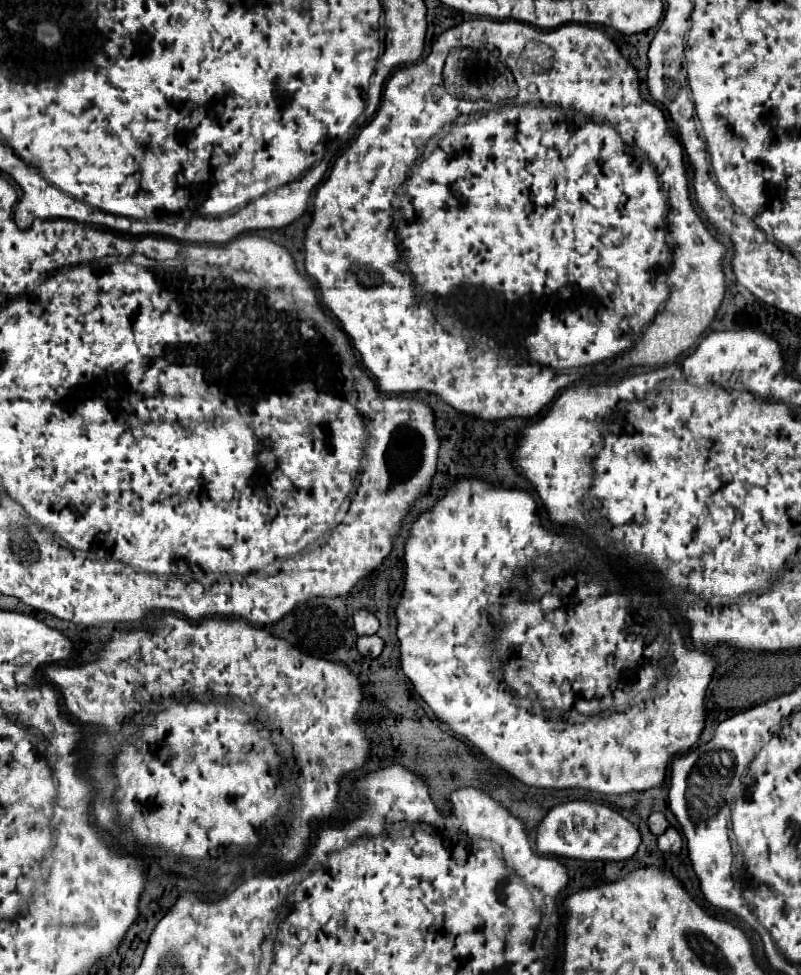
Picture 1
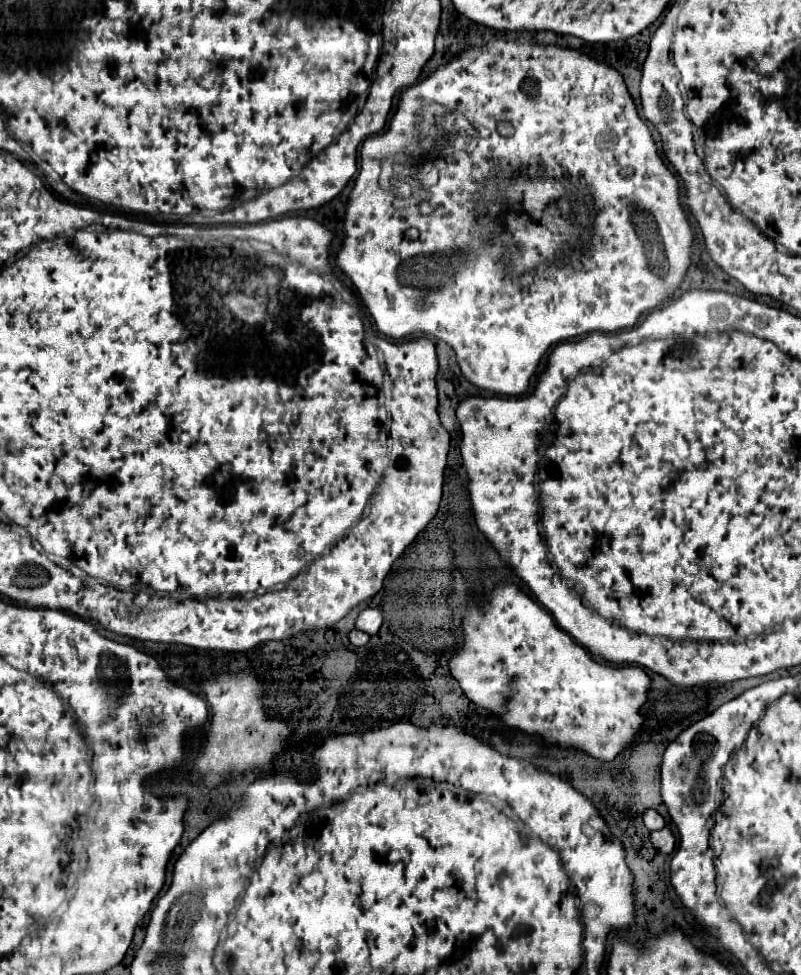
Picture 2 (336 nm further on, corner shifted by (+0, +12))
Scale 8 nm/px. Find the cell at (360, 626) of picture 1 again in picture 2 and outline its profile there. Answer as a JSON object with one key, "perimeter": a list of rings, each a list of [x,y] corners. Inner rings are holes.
{"perimeter":[[[364,608],[356,620],[356,628],[370,636],[380,630],[380,624],[382,624],[382,612],[376,608]]]}

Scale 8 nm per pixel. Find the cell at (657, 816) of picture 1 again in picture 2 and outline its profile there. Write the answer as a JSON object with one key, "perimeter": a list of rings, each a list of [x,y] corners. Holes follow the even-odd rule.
{"perimeter":[[[650,808],[650,810],[646,810],[642,818],[644,818],[644,824],[646,824],[646,828],[648,828],[650,832],[652,832],[652,830],[660,830],[660,828],[664,828],[664,826],[666,826],[664,818],[662,818],[656,810],[652,810],[652,808]]]}

